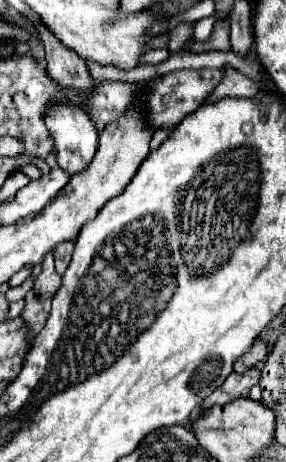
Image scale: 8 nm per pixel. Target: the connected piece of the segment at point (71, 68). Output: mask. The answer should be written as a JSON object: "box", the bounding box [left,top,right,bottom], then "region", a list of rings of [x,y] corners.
{"box":[33,22,91,88],"region":[[[37,22],[33,24],[43,48],[45,48],[45,60],[47,60],[47,72],[61,84],[61,86],[69,86],[69,88],[87,88],[91,86],[91,76],[87,70],[87,64],[83,58],[79,58],[79,54],[67,46],[63,46],[55,34],[51,34],[51,30],[43,24]]]}

